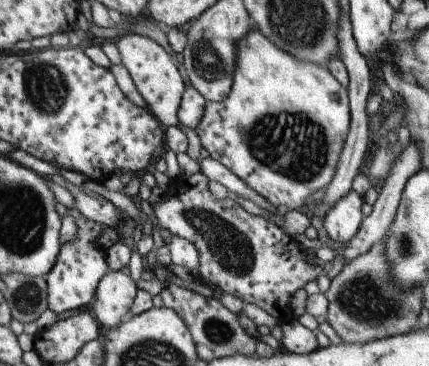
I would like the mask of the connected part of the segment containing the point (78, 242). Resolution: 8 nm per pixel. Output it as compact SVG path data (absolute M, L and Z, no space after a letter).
M74 213L74 215L75 224L78 227L76 238L62 245L62 251L59 254L58 261L55 262L54 269L45 276L48 281L49 307L55 313L65 313L65 311L87 307L93 301L95 294L98 293L102 279L110 271L108 247L104 249L99 243L99 237L101 237L105 226L87 216L77 213Z

